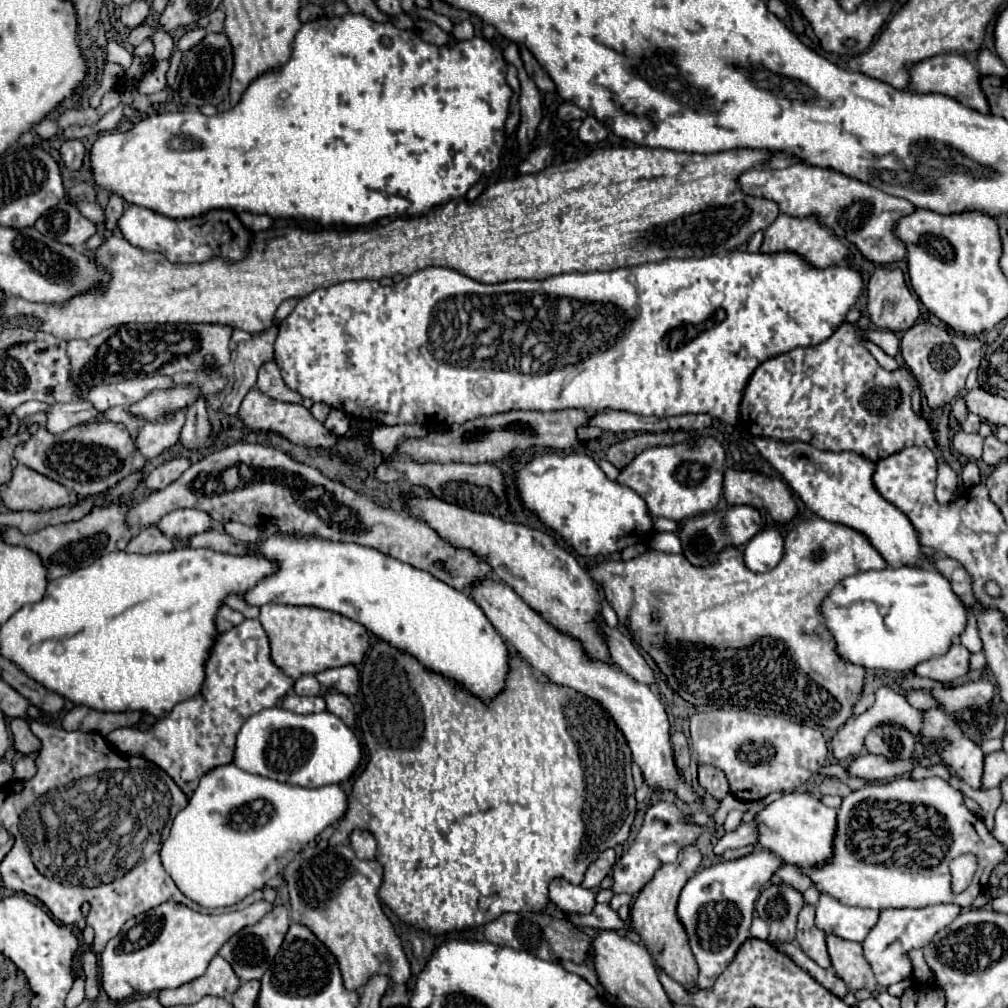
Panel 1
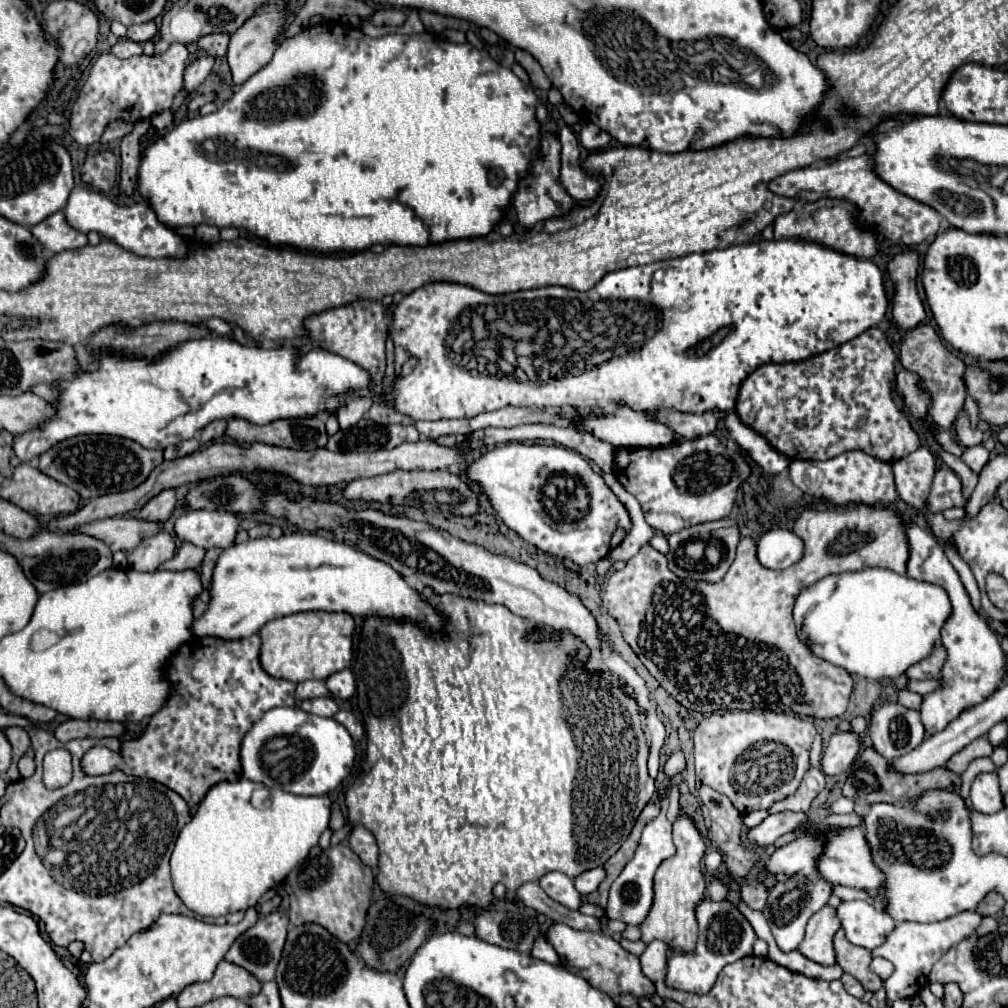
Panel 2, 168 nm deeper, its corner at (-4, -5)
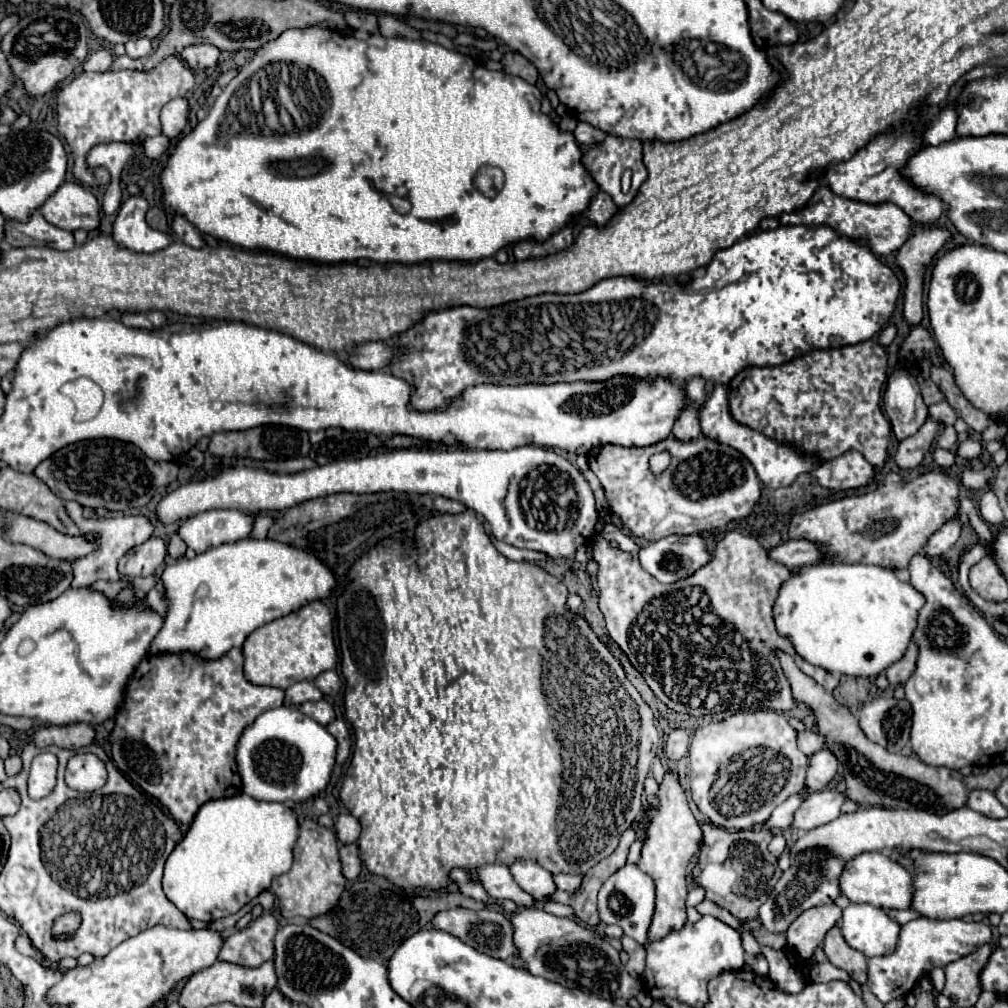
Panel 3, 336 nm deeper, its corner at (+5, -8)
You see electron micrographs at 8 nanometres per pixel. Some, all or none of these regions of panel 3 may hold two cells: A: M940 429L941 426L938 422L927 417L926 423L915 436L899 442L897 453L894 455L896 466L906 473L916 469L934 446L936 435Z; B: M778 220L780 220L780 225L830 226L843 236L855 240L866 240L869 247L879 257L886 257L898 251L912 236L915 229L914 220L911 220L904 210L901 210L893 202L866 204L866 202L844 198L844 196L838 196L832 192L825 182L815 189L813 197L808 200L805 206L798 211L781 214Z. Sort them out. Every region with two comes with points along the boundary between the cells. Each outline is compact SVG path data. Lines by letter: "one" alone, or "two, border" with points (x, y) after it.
A: one
B: one

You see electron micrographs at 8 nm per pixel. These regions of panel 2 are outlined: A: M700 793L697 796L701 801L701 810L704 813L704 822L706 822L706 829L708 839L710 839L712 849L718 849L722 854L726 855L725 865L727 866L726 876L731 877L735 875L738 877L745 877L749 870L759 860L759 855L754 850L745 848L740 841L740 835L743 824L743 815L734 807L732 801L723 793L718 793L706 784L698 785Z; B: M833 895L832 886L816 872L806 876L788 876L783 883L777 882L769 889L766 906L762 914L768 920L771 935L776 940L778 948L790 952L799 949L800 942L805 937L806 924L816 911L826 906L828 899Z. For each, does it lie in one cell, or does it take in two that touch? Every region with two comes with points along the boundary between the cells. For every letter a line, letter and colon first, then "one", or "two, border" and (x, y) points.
A: one
B: one

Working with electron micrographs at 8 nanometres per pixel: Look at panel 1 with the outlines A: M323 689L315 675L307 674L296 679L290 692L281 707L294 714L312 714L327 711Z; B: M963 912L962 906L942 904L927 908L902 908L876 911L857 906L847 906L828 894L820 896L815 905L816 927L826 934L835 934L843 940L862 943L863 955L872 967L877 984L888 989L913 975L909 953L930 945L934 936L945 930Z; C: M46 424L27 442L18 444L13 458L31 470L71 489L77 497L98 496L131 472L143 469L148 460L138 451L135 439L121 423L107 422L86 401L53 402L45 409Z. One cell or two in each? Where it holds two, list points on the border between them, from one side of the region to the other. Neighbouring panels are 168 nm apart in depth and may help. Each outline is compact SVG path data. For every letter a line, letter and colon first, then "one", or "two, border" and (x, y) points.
A: two, border (292, 692), (300, 695), (321, 694)
B: two, border (880, 911), (875, 926), (865, 936), (862, 943)
C: two, border (104, 421), (95, 420), (79, 423), (59, 433), (52, 433), (42, 427)

